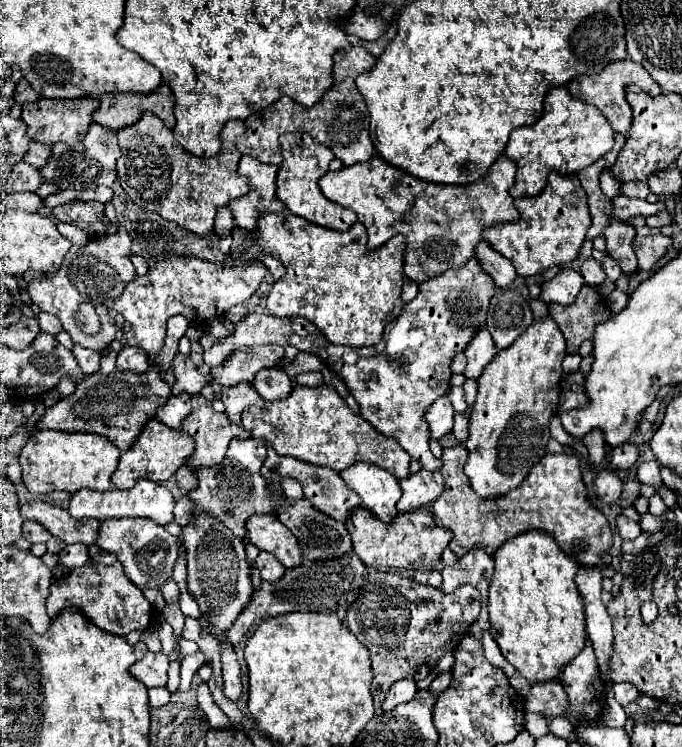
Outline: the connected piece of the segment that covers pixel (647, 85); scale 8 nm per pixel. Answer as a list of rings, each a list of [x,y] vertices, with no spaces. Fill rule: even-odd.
[[[630,59],[614,61],[612,65],[608,65],[598,75],[580,75],[580,77],[576,77],[576,79],[572,79],[568,83],[568,89],[570,89],[572,97],[578,97],[580,101],[598,107],[606,115],[606,119],[610,121],[612,129],[618,131],[618,133],[622,133],[622,135],[626,135],[628,129],[630,129],[630,125],[632,125],[632,109],[630,109],[628,101],[626,101],[626,87],[632,85],[632,83],[638,85],[642,91],[650,93],[652,97],[658,97],[662,93],[660,85],[650,77],[650,73],[642,65],[638,65],[638,63],[630,61]]]

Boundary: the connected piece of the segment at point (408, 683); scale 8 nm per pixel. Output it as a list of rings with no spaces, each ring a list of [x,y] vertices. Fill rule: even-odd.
[[[400,679],[400,681],[396,681],[396,685],[392,685],[388,697],[384,699],[382,709],[384,711],[392,711],[396,705],[410,701],[416,695],[416,691],[418,691],[416,681],[412,681],[412,679]]]

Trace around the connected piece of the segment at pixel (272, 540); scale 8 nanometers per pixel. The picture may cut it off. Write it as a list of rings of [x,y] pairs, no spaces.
[[[256,515],[248,519],[248,539],[260,551],[272,553],[286,569],[302,565],[302,549],[292,531],[278,517]]]

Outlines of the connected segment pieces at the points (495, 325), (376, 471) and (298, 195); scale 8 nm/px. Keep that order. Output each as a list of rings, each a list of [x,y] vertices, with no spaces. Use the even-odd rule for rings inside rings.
[[[508,289],[492,299],[488,309],[488,331],[498,349],[510,347],[532,325],[532,321],[530,303],[518,291]]]
[[[368,463],[352,465],[340,475],[344,475],[348,487],[360,495],[364,507],[370,509],[380,521],[390,523],[398,515],[396,503],[402,497],[402,489],[396,477]]]
[[[294,131],[294,133],[288,133],[288,135],[280,137],[280,145],[282,145],[284,163],[278,169],[276,197],[294,215],[300,215],[314,225],[334,229],[334,231],[348,231],[352,227],[352,223],[356,221],[356,213],[352,213],[352,209],[344,209],[344,207],[328,201],[318,187],[320,177],[328,171],[328,165],[334,159],[334,153],[326,145],[318,143],[316,139],[312,139],[306,133],[300,133],[300,131]]]

